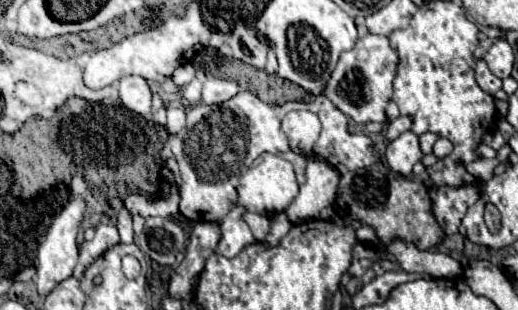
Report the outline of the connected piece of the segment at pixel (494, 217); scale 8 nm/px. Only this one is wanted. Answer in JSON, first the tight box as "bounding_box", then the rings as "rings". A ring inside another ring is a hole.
{"bounding_box":[485,204,501,234],"rings":[[[491,204],[485,206],[485,224],[487,224],[487,228],[489,228],[493,234],[499,232],[499,226],[501,226],[501,214],[499,214],[499,210],[497,210],[495,206],[491,206]]]}

